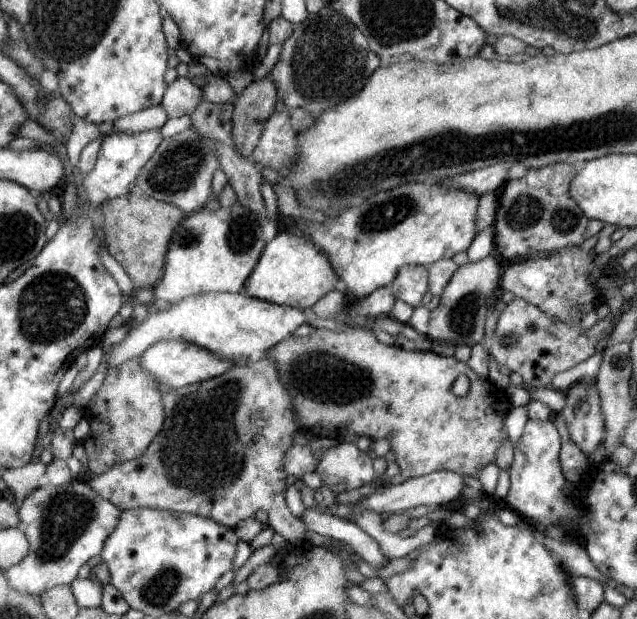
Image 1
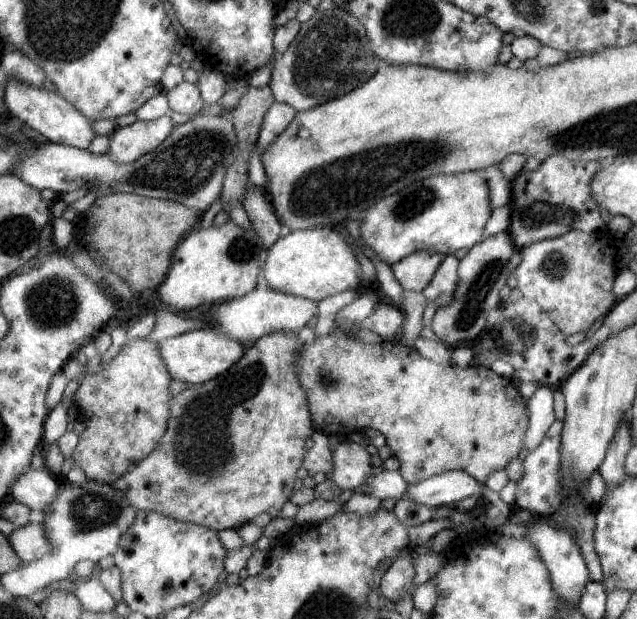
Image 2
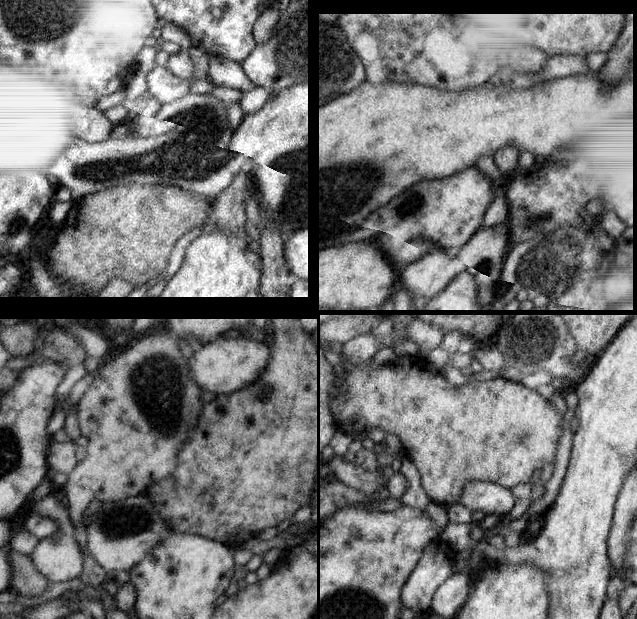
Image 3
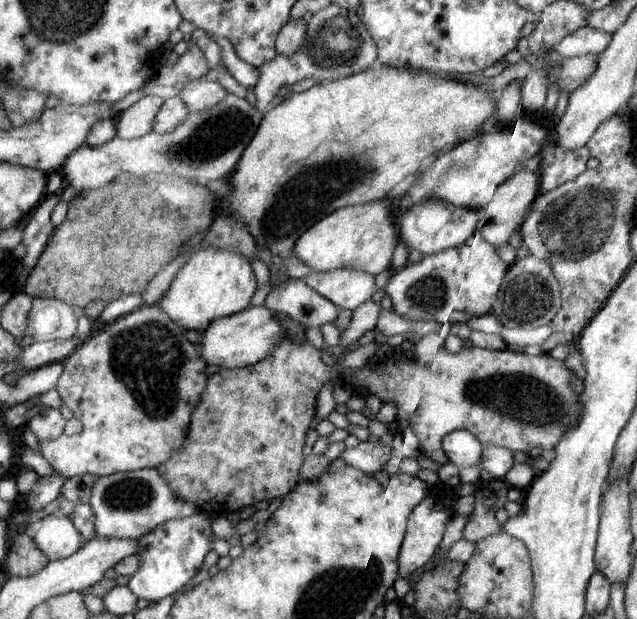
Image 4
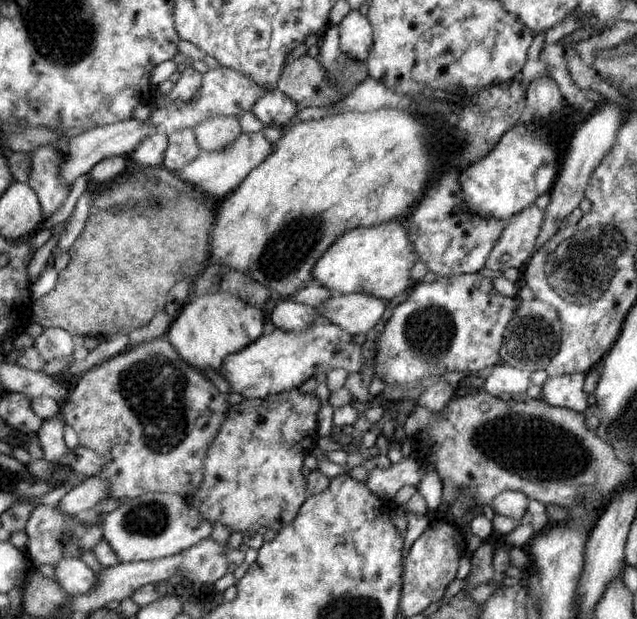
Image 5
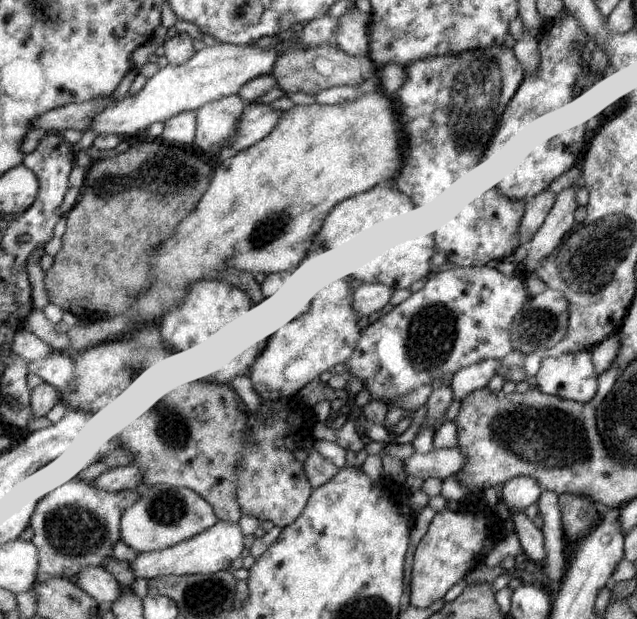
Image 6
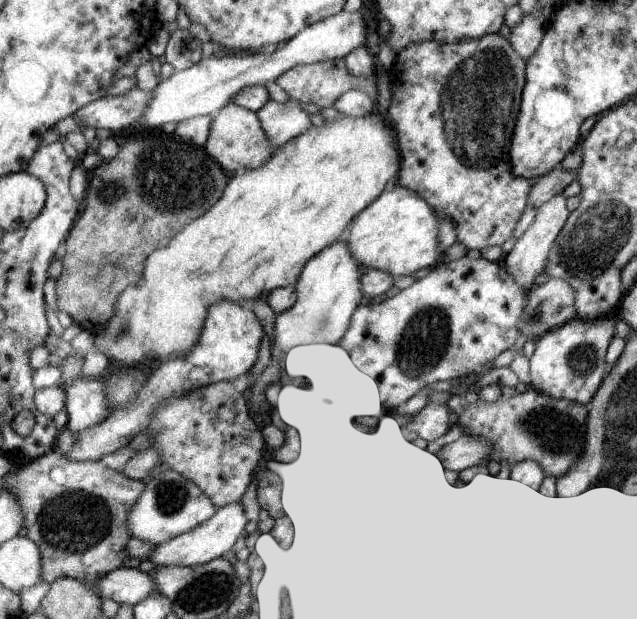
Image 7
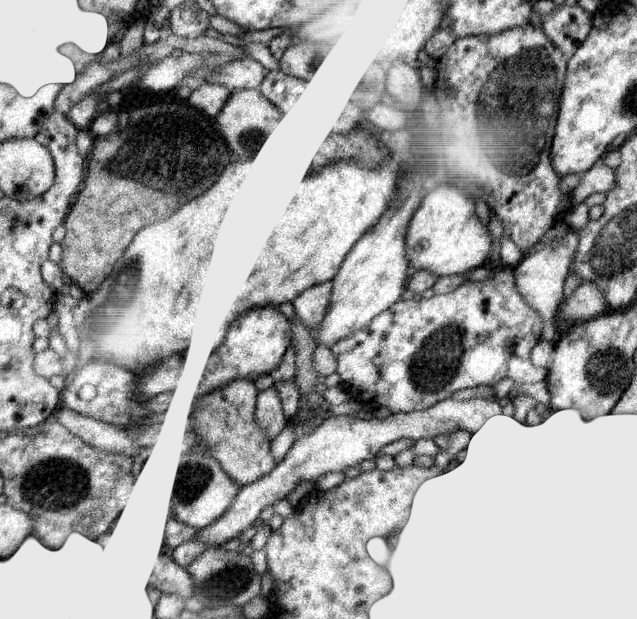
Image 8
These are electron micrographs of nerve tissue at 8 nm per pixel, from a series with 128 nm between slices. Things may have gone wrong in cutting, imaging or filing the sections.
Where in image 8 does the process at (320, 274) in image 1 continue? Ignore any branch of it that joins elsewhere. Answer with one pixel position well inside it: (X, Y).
(444, 235)

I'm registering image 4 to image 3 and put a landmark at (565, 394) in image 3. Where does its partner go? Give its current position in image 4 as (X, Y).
(555, 357)

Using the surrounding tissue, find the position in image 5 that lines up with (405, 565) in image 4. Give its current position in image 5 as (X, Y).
(405, 610)

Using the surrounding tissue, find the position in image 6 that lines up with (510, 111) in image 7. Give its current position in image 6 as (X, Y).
(505, 104)

